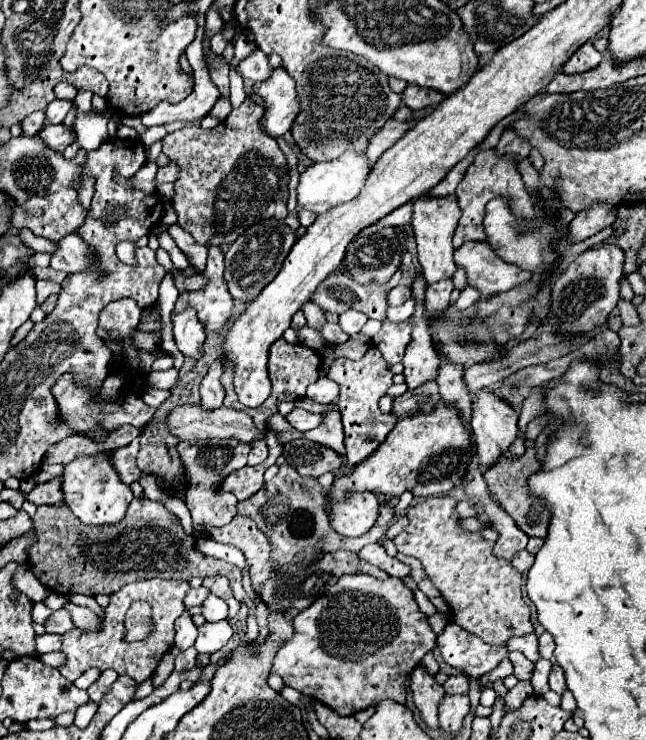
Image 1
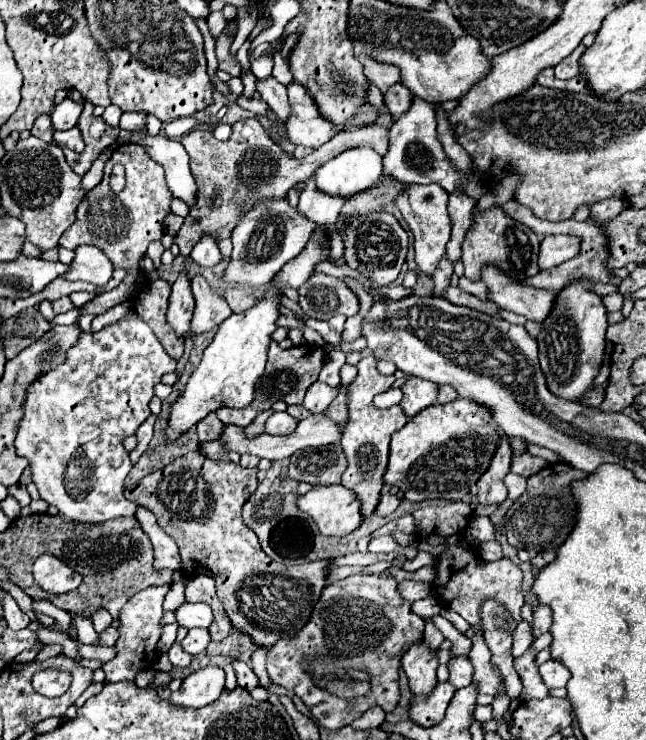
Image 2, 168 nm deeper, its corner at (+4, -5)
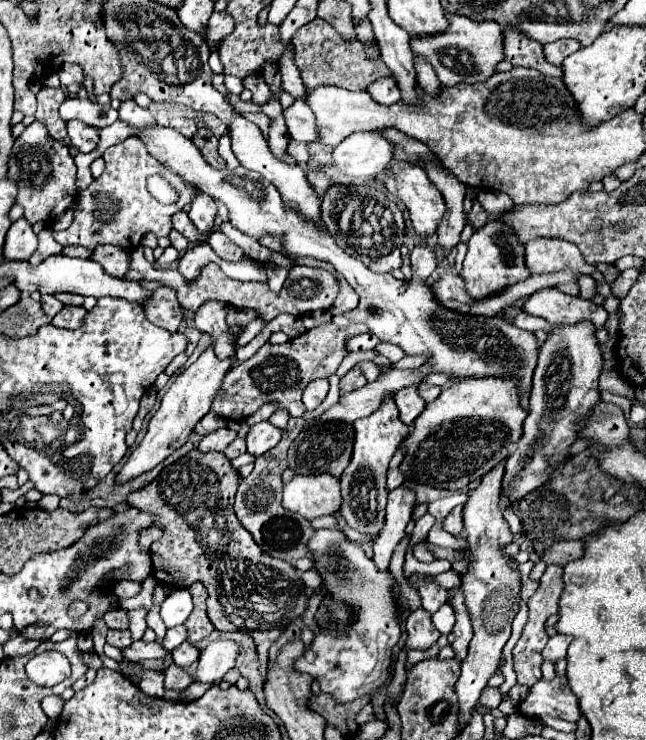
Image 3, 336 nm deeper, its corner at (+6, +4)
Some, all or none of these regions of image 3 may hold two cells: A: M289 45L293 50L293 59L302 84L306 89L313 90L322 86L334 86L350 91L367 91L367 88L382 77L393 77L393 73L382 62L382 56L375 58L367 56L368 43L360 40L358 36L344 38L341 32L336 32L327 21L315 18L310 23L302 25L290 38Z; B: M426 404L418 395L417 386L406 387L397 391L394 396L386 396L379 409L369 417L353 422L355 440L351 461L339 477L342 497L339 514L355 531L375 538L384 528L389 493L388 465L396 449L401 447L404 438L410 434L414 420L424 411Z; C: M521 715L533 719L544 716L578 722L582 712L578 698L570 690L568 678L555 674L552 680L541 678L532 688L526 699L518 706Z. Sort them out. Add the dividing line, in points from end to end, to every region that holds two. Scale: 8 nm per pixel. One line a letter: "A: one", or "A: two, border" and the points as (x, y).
A: one
B: two, border (393, 396), (393, 403), (397, 408), (398, 417), (411, 427)
C: one

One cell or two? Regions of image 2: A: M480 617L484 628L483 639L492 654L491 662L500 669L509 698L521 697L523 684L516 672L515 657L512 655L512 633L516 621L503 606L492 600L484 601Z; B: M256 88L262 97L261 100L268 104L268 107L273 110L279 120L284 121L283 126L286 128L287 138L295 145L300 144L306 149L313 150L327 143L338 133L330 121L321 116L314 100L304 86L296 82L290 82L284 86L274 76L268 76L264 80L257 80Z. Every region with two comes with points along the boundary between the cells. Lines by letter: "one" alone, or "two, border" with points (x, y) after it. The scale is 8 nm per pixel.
A: one
B: two, border (286, 86), (287, 102), (290, 111), (286, 121)

